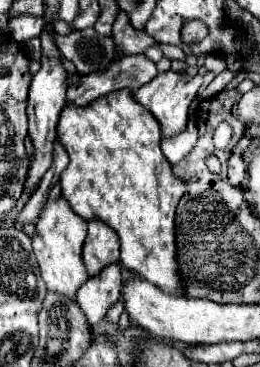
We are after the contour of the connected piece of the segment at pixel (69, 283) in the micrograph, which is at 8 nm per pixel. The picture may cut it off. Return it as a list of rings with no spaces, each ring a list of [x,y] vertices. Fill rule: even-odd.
[[[58,197],[54,201],[48,199],[48,203],[40,215],[40,221],[36,223],[36,235],[32,237],[38,267],[40,267],[42,279],[46,281],[48,291],[62,293],[62,295],[70,297],[72,301],[76,301],[76,291],[90,277],[86,273],[86,267],[82,261],[82,245],[86,239],[86,229],[88,229],[86,221],[70,209],[70,205],[64,201],[64,197]]]

